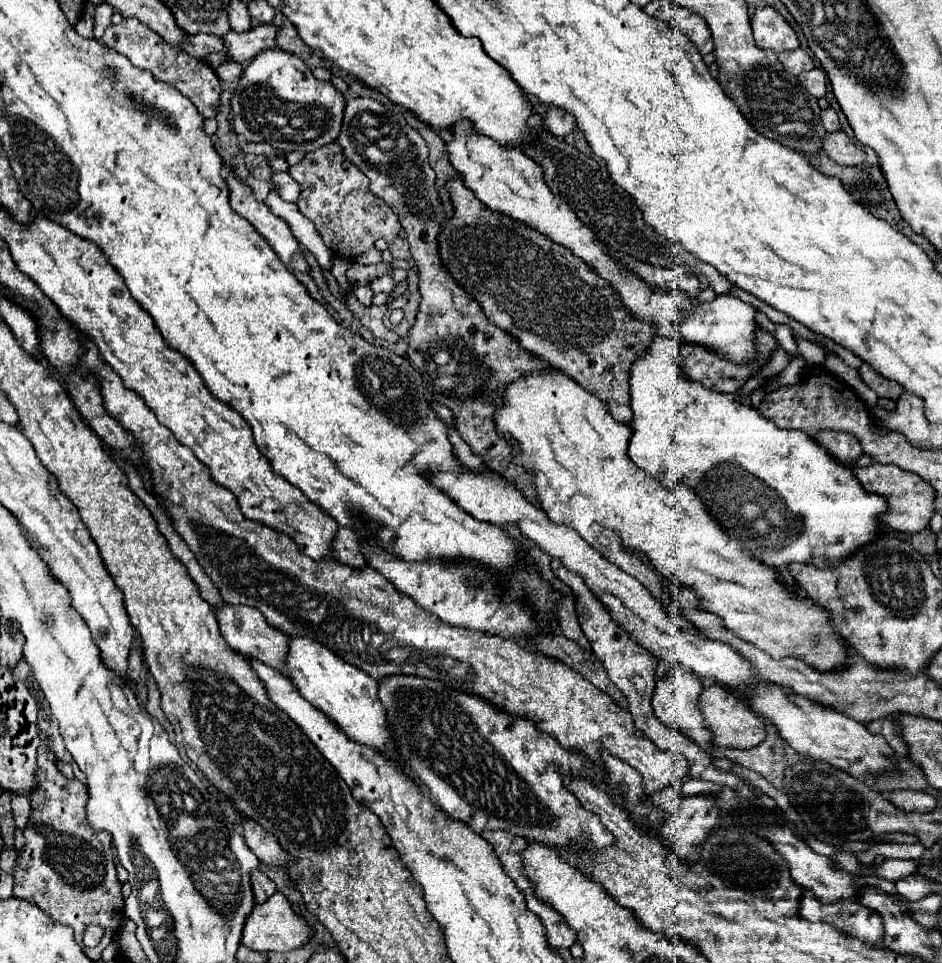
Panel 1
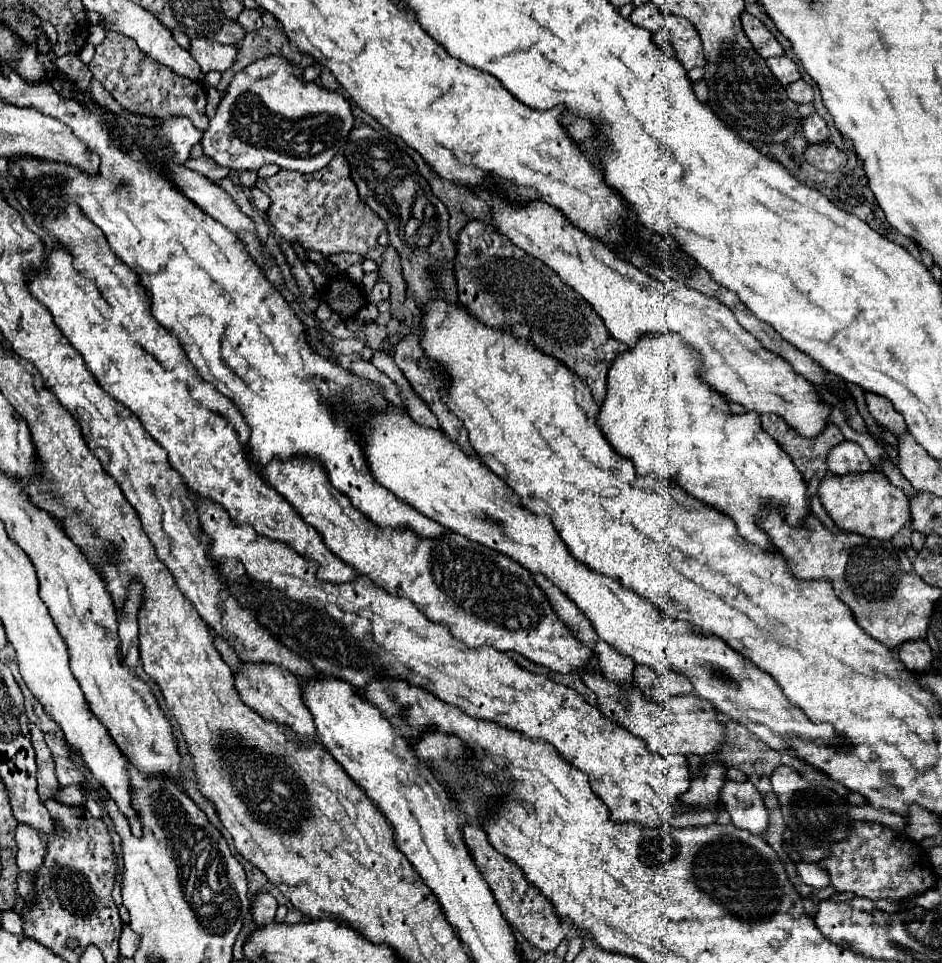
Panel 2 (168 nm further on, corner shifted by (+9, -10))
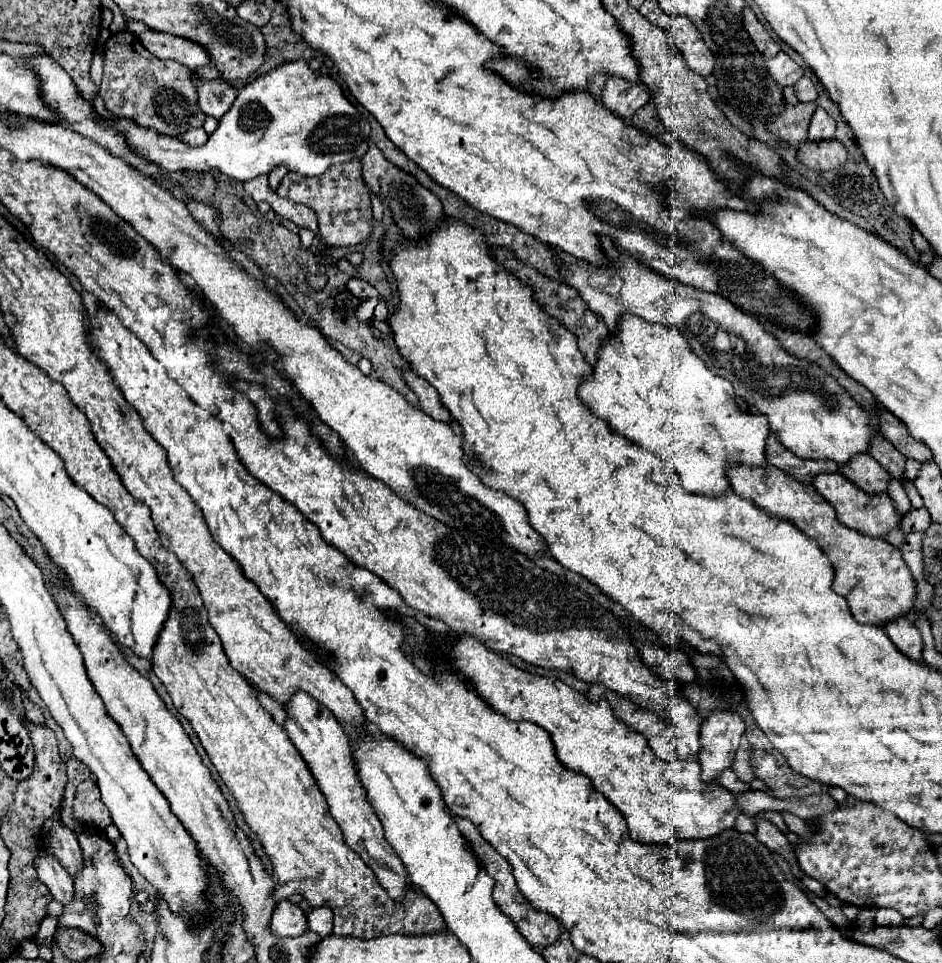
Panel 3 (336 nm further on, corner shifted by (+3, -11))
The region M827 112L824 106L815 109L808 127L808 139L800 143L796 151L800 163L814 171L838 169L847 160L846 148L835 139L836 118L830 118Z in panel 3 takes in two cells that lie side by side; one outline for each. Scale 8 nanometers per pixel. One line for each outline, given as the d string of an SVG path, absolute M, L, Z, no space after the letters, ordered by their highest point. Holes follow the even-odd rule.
M819 106L815 109L812 120L808 127L807 140L819 142L819 140L835 139L835 130L837 129L836 118L826 114L828 110Z
M836 139L806 140L797 147L796 156L801 164L814 171L838 169L846 163L847 151Z

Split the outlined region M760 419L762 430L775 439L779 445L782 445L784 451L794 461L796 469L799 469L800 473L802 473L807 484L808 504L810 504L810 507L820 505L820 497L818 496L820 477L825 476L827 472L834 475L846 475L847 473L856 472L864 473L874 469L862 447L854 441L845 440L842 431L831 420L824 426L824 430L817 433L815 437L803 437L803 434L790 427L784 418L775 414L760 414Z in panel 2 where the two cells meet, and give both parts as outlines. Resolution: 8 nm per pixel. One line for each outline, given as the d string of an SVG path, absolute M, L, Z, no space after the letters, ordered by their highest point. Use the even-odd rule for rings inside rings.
M760 414L760 419L762 430L775 439L779 445L782 445L784 451L786 451L791 457L791 460L794 461L796 469L799 469L800 473L802 473L807 484L808 504L810 504L810 507L820 505L820 497L818 496L820 477L827 474L826 458L830 449L833 449L835 445L845 440L842 431L840 431L833 421L829 420L827 425L824 426L824 430L817 433L815 437L803 437L803 434L800 434L796 429L790 427L784 418L775 414Z
M844 440L830 449L826 458L826 465L827 472L834 475L864 473L874 469L862 447L851 440Z

